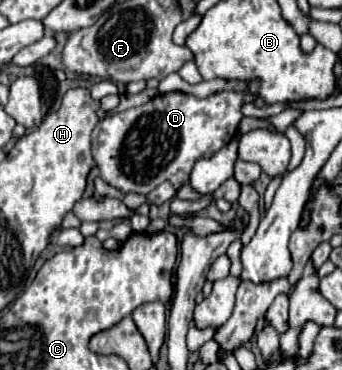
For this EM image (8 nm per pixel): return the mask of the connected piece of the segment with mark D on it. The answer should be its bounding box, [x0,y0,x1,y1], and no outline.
[92,79,260,195]

